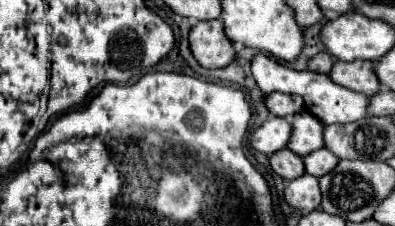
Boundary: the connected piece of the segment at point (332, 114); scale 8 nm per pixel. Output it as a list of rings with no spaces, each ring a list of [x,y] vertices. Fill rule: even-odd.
[[[256,54],[252,58],[252,76],[258,84],[258,88],[264,94],[270,92],[284,92],[284,94],[298,94],[304,98],[304,106],[308,112],[312,112],[312,116],[320,118],[322,124],[348,124],[354,120],[360,120],[366,116],[368,110],[368,98],[360,96],[358,92],[352,92],[348,88],[340,88],[338,84],[334,84],[332,80],[328,80],[326,74],[314,74],[314,72],[298,72],[292,68],[286,68],[278,62],[274,62],[272,58],[264,56],[264,54]]]

